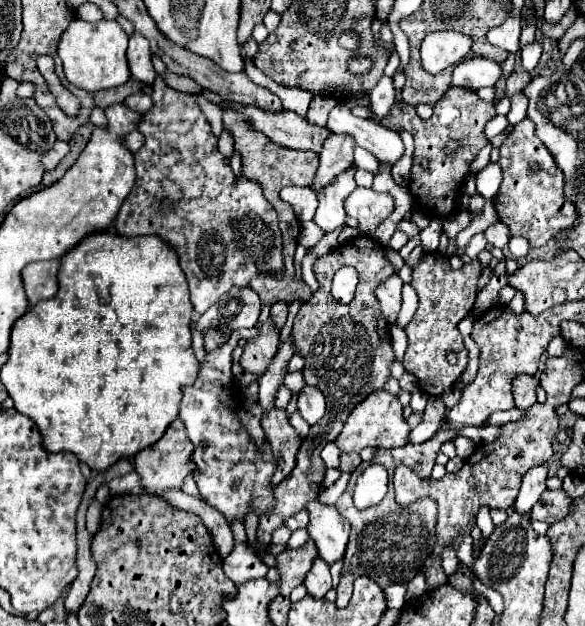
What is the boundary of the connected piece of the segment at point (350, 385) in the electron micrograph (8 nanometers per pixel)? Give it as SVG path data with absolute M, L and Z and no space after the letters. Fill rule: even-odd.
M357 237L339 245L329 255L317 259L313 271L321 287L305 305L301 305L293 323L291 339L295 345L295 353L299 353L305 359L305 383L321 389L327 395L327 413L319 423L311 427L307 439L301 443L295 469L283 483L279 483L273 489L275 509L271 509L271 513L259 515L257 547L249 545L253 553L259 553L261 549L269 547L273 531L279 529L287 517L299 513L299 509L303 509L305 503L317 495L317 487L325 477L325 463L319 457L321 449L329 441L335 441L347 415L355 409L355 405L359 405L359 401L363 401L363 397L367 397L375 389L383 389L385 381L391 377L391 363L395 361L389 339L389 323L381 313L379 299L375 297L375 289L393 275L393 267L383 257L381 245L371 237ZM343 265L351 265L359 273L355 299L349 305L337 303L331 295L333 275Z

